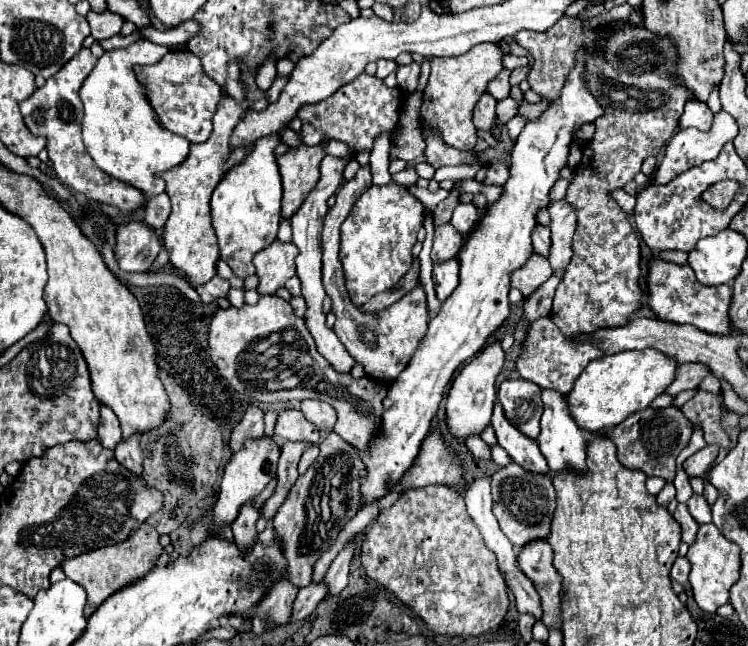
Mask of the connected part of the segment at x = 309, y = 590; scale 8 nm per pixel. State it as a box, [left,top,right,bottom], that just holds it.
[290,584,326,622]

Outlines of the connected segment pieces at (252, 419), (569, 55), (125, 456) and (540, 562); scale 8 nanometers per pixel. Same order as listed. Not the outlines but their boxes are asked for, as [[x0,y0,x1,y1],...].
[[230,404,264,454],[516,16,592,100],[114,438,142,476],[518,542,562,628]]

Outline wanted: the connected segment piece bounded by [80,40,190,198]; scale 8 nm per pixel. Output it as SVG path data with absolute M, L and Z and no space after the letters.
M138 40L128 48L104 52L80 88L80 98L84 102L82 142L86 152L100 170L138 188L146 194L146 198L164 192L164 180L160 174L178 166L190 152L190 140L166 130L158 122L132 70L134 64L154 64L162 60L168 50L168 46L160 46L150 40Z

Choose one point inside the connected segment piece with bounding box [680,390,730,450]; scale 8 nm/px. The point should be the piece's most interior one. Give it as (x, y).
(704, 409)

